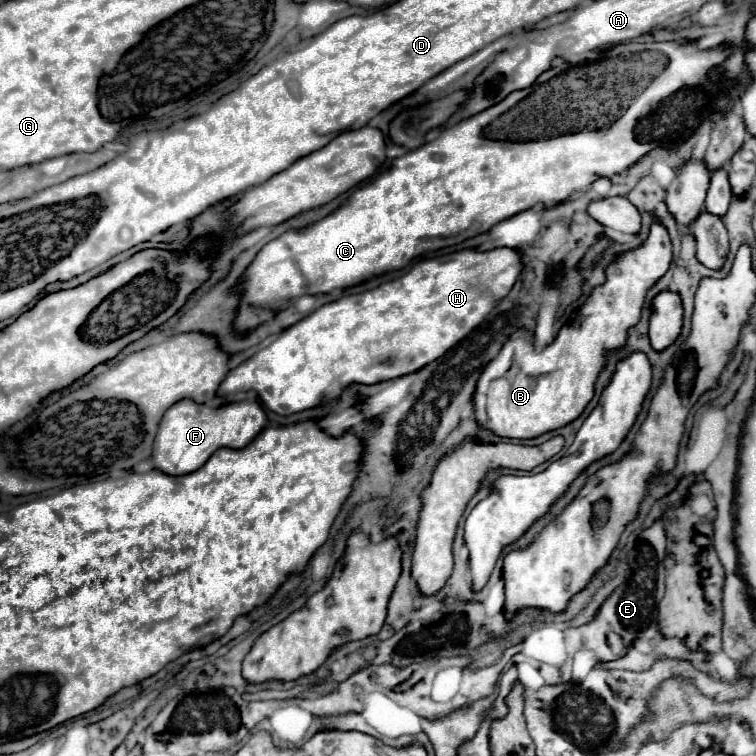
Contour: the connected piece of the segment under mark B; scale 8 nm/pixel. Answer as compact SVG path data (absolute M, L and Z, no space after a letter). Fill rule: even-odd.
M653 218L647 240L615 256L605 268L605 282L591 290L575 320L561 326L551 344L537 352L533 330L503 344L477 382L477 422L503 438L535 438L575 420L593 398L595 380L605 366L605 352L625 344L627 330L639 322L647 290L667 272L669 264L669 232Z

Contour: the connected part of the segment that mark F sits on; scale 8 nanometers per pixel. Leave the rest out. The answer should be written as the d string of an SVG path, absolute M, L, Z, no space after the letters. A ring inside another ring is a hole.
M181 400L161 418L153 442L151 462L157 470L171 476L191 474L199 470L219 448L245 448L263 430L265 422L267 416L259 402L233 402L219 408L209 408L205 404L195 404L193 400Z

